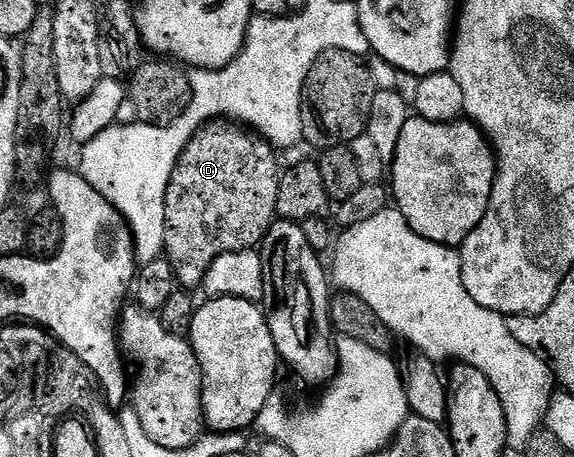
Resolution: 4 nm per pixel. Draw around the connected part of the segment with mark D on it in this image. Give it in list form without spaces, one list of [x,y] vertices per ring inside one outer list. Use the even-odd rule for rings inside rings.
[[[208,123],[187,144],[185,151],[179,157],[179,162],[173,171],[171,182],[165,195],[165,243],[163,244],[165,256],[170,261],[175,272],[175,280],[184,290],[198,290],[202,286],[209,267],[221,255],[245,251],[246,249],[255,249],[256,247],[262,246],[263,241],[267,238],[268,231],[271,230],[271,226],[277,220],[277,195],[279,194],[281,165],[275,162],[275,156],[277,156],[275,146],[268,143],[264,137],[260,137],[258,133],[238,123]]]

